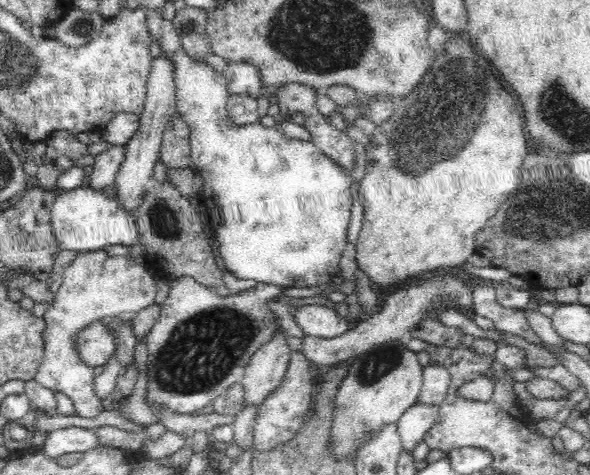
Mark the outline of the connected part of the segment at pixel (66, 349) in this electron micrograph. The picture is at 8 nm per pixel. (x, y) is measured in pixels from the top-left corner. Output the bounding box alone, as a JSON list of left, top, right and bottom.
[35,250,156,417]

